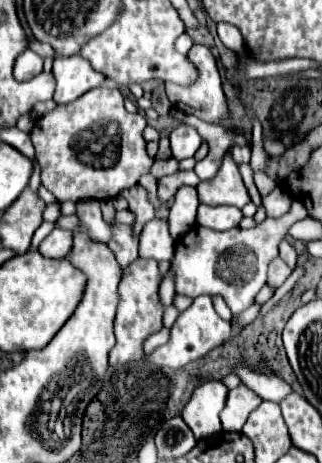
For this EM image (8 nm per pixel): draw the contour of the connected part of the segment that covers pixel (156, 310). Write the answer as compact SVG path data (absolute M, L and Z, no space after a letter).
M137 259L125 267L123 279L119 283L119 307L115 317L115 337L117 345L109 353L109 363L127 363L131 359L141 359L143 343L151 333L157 333L163 327L163 305L159 301L159 283L161 273L155 259Z

